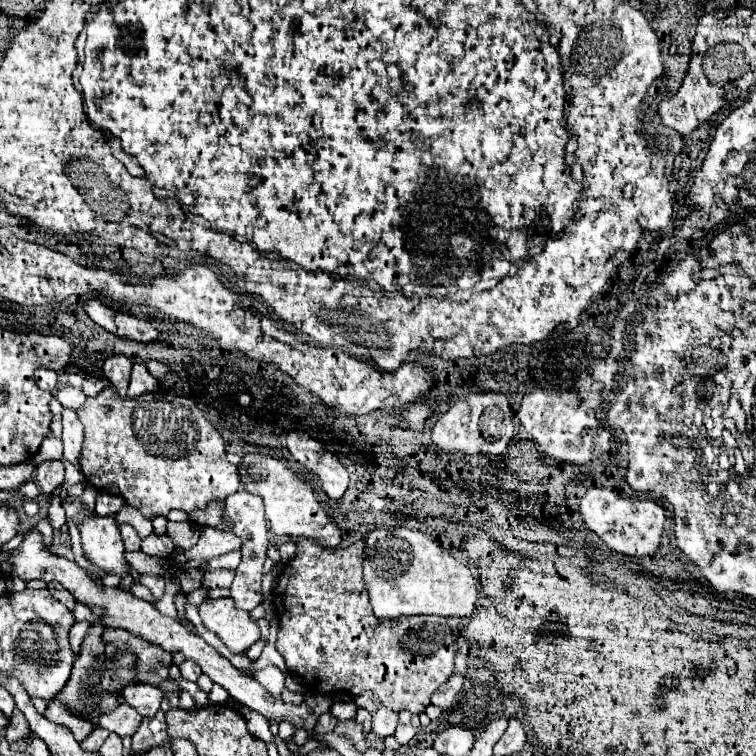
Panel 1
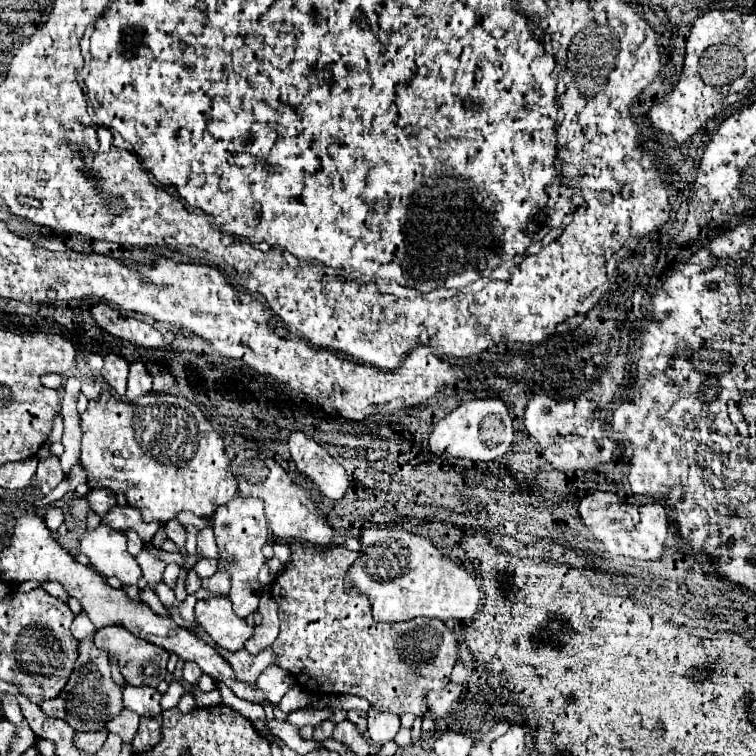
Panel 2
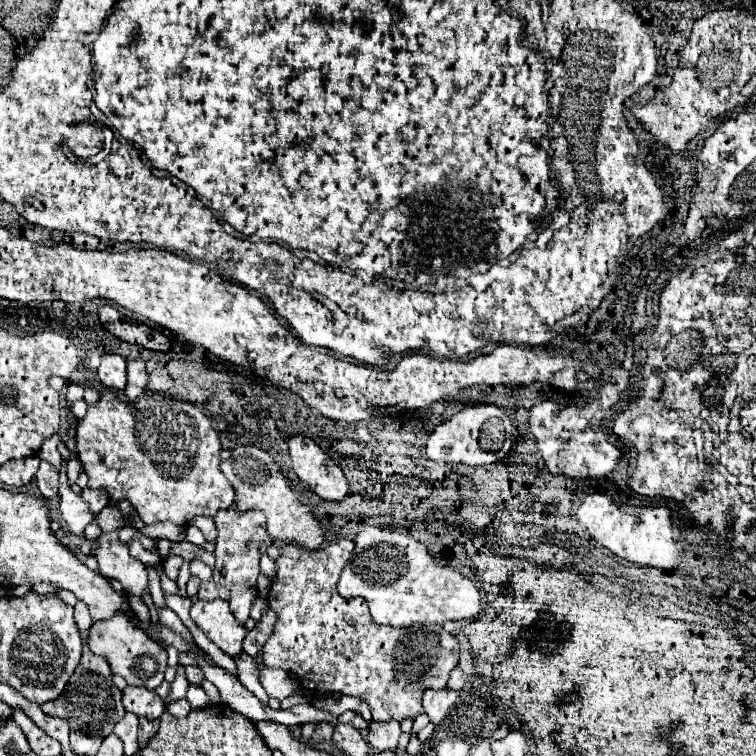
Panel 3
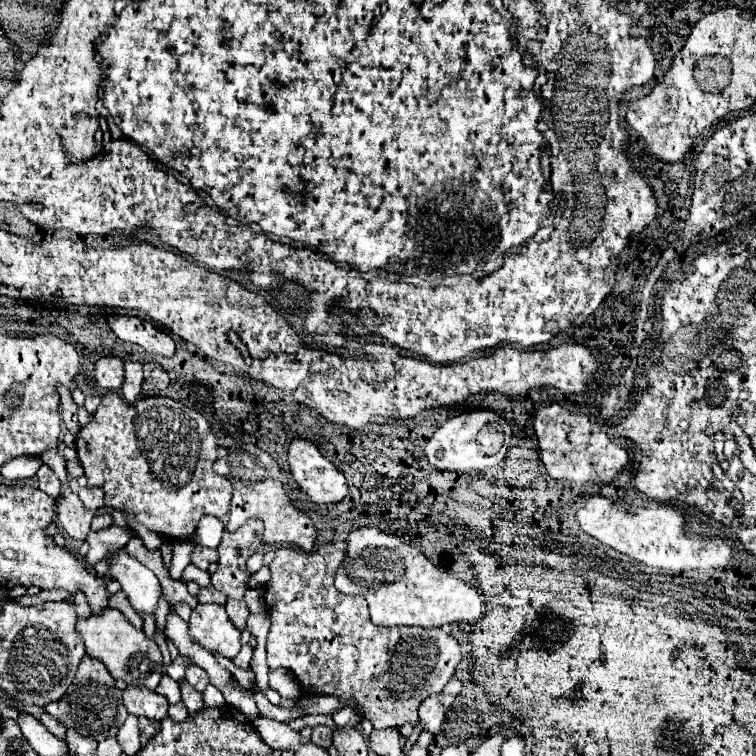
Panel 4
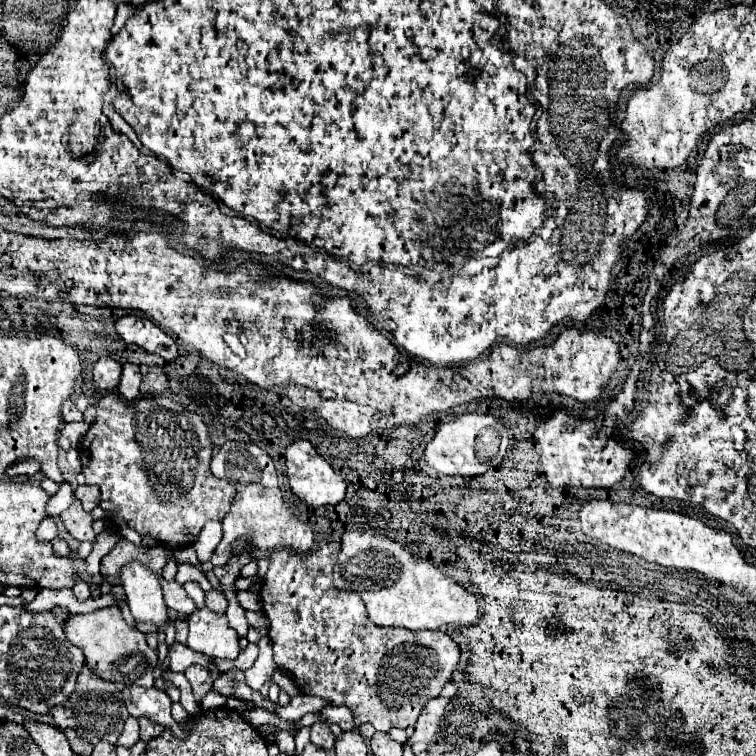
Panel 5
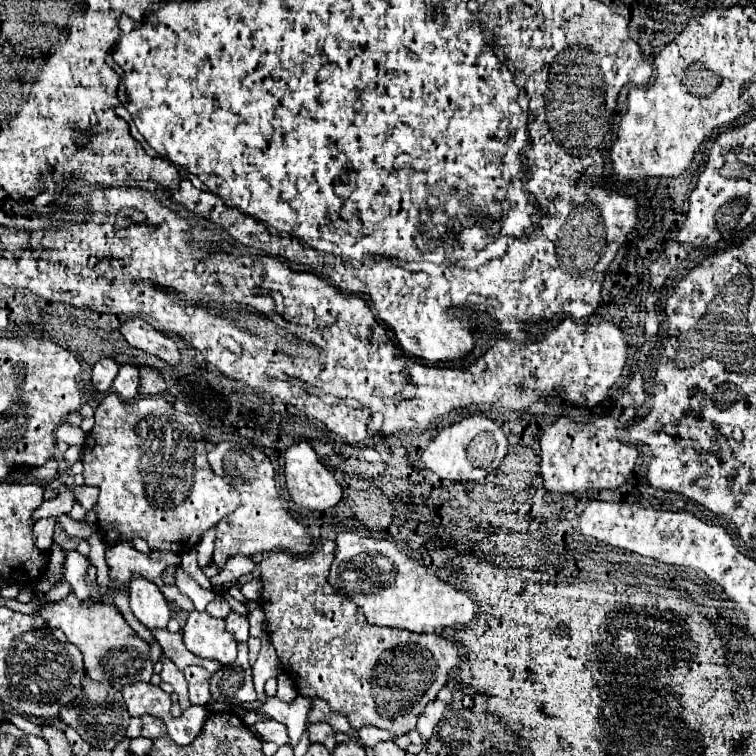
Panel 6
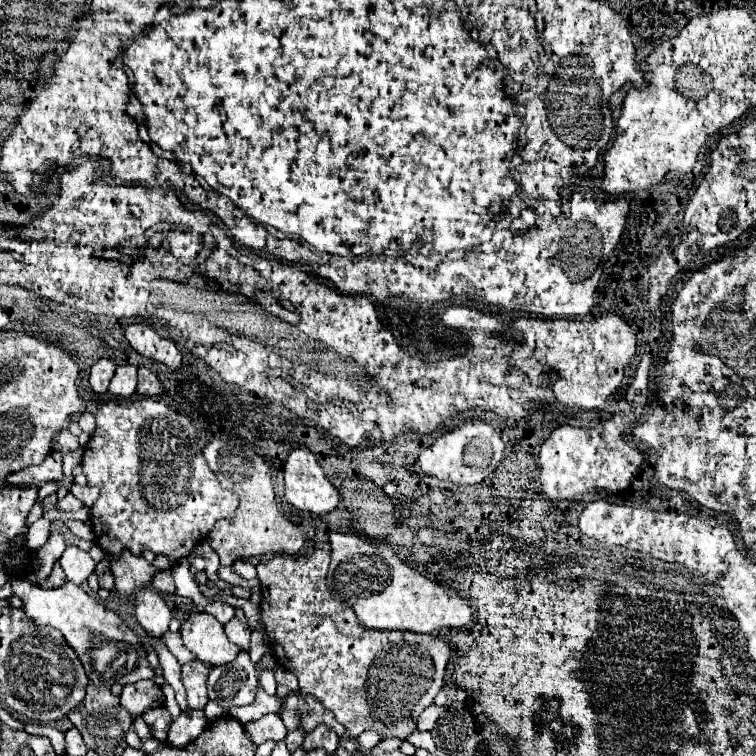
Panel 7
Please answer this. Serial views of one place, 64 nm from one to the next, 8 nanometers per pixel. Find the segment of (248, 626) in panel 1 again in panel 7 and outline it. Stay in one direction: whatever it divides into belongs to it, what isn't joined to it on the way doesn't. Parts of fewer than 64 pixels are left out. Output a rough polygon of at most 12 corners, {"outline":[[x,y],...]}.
{"outline":[[206,612],[190,614],[180,634],[204,664],[228,664],[240,652]]}

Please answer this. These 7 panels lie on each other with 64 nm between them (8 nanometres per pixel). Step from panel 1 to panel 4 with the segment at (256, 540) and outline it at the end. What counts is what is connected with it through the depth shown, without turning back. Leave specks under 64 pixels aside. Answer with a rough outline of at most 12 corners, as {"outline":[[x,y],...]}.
{"outline":[[260,520],[226,532],[218,544],[212,586],[228,594],[226,612],[238,630],[250,610],[246,562],[262,544]]}

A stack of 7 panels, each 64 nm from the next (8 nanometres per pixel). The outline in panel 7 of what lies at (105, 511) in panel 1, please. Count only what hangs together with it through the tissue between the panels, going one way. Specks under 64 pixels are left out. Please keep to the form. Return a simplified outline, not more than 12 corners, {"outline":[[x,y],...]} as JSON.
{"outline":[[72,484],[72,492],[86,508],[96,502],[98,488]]}

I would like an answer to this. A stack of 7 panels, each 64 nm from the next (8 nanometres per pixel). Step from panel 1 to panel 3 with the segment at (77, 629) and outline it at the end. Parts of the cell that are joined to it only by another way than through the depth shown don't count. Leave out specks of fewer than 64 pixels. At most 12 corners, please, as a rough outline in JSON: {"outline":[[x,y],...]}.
{"outline":[[76,604],[74,620],[78,634],[86,638],[92,618],[86,604]]}

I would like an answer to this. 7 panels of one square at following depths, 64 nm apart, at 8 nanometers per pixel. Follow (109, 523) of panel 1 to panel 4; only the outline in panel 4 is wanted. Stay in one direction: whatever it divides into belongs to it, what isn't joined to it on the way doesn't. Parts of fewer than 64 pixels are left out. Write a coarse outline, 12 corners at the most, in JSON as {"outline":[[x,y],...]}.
{"outline":[[124,550],[110,552],[108,576],[136,612],[154,614],[162,594],[152,570]]}

